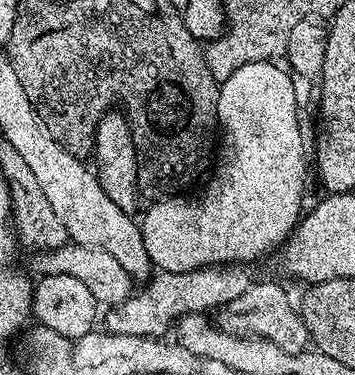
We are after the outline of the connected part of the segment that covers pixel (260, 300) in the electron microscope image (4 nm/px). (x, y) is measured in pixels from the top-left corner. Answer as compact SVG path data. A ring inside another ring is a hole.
M252 282L241 297L229 301L227 306L222 308L221 326L223 330L230 331L233 335L240 337L254 337L257 339L268 339L273 341L285 353L301 353L308 350L309 336L307 326L302 314L291 304L291 299L287 296L287 291L279 283L259 283Z

